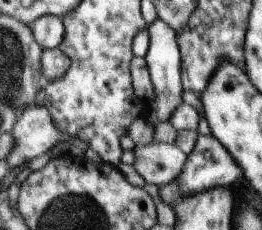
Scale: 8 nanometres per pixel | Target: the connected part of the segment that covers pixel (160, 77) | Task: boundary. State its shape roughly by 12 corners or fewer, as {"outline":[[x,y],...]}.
{"outline":[[156,17],[144,59],[155,97],[144,117],[167,121],[182,102],[177,34]]}

